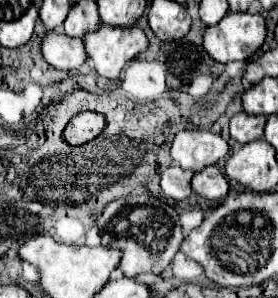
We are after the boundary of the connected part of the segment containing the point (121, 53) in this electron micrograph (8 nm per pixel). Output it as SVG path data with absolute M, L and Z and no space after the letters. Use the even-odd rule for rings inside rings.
M100 22L100 28L96 32L90 32L88 36L82 38L88 56L94 60L94 68L100 76L104 78L118 78L124 64L132 60L136 54L148 48L148 38L142 28L132 26L132 28L108 28L108 24Z

